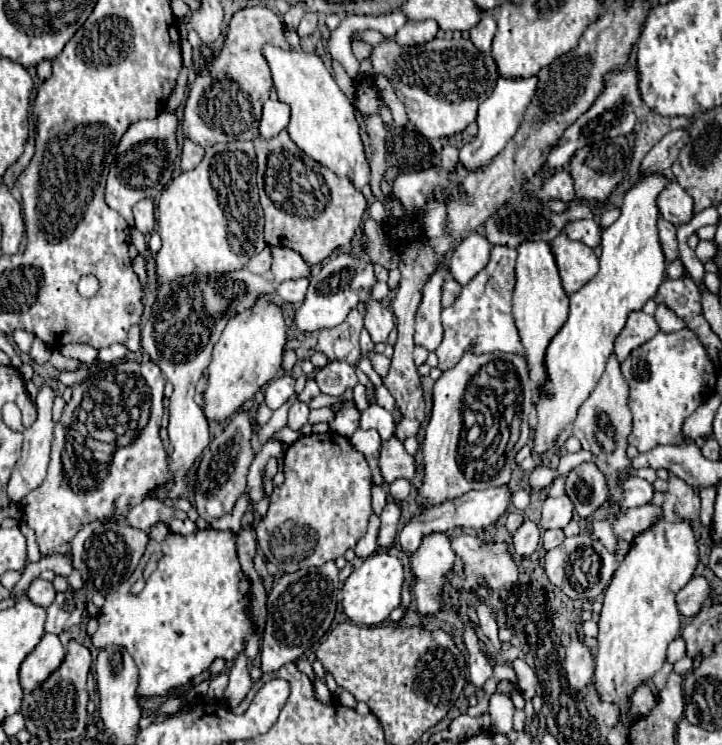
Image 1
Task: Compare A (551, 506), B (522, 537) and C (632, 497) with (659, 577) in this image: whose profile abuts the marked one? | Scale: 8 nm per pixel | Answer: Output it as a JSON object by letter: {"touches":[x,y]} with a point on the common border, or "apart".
{"A":"apart","B":"apart","C":"apart"}

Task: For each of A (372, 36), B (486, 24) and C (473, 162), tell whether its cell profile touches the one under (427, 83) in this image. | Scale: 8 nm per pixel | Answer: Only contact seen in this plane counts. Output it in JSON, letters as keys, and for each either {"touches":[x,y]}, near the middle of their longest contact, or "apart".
{"A":{"touches":[378,42]},"B":{"touches":[476,47]},"C":{"touches":[485,98]}}

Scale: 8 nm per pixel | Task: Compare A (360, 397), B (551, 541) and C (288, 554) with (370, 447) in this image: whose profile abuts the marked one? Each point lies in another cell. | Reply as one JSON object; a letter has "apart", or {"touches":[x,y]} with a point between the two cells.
{"A":"apart","B":"apart","C":{"touches":[364,459]}}

